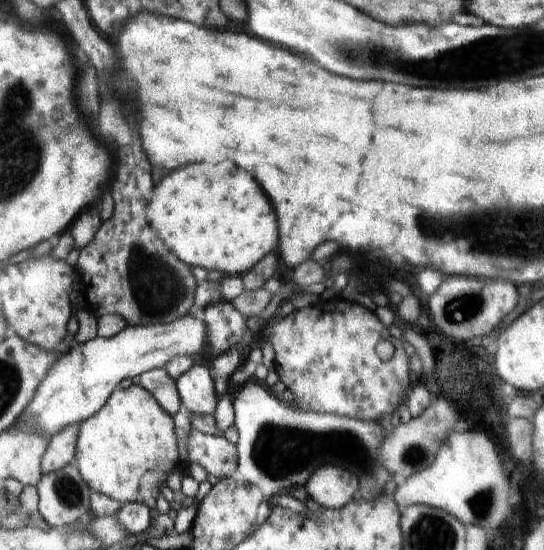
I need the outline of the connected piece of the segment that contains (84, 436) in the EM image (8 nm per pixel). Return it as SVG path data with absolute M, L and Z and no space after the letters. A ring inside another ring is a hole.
M131 385L126 389L118 388L97 414L81 423L73 423L55 433L50 440L42 460L42 472L50 473L70 464L77 464L78 471L90 485L91 490L105 494L119 502L147 502L155 508L155 500L161 495L153 485L179 462L178 440L175 434L173 417L142 386Z

